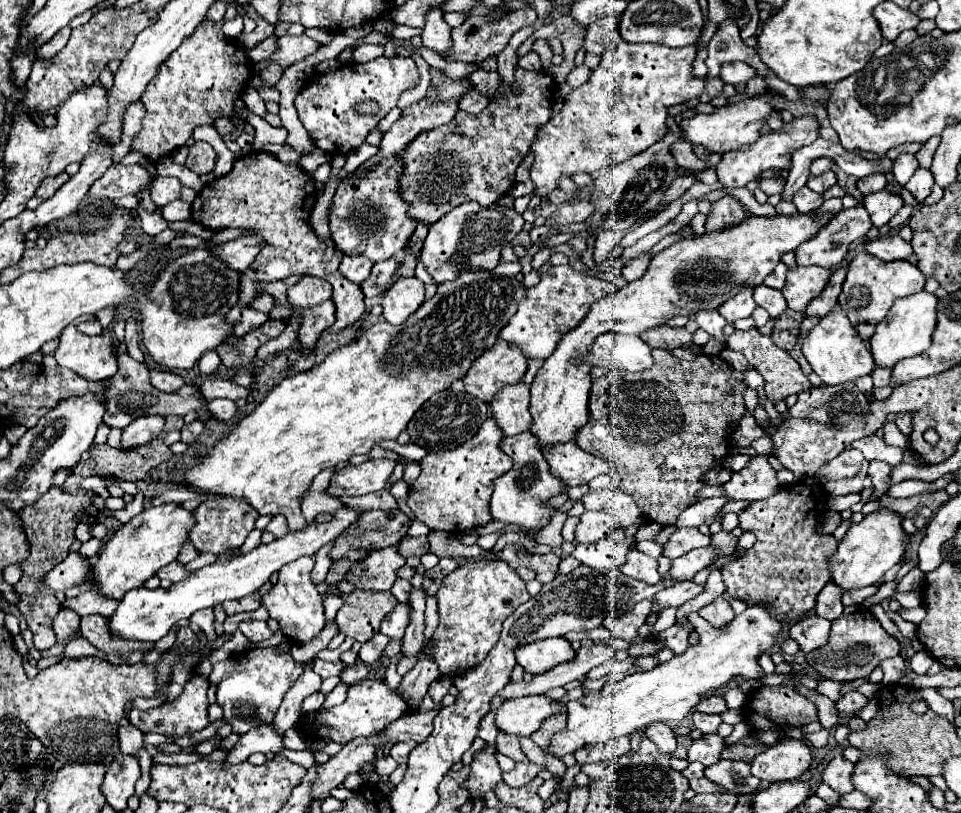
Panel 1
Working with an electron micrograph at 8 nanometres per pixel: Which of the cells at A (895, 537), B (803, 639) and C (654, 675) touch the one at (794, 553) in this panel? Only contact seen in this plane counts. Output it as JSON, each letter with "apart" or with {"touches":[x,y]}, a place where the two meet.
{"A":{"touches":[828,562]},"B":{"touches":[801,618]},"C":{"touches":[766,608]}}

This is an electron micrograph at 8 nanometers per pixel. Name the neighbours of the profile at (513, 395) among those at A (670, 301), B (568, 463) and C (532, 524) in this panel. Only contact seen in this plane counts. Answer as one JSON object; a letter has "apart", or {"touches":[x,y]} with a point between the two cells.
{"A":{"touches":[528,408]},"B":"apart","C":{"touches":[516,434]}}

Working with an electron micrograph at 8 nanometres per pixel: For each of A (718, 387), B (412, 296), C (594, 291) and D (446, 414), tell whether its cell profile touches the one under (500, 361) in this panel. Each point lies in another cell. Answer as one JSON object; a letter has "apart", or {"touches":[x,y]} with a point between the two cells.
{"A":"apart","B":"apart","C":{"touches":[514,344]},"D":{"touches":[475,397]}}

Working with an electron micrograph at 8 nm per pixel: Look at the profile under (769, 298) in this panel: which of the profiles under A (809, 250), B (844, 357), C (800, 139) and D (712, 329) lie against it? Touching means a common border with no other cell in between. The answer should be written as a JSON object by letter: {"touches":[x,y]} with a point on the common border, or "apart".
{"A":"apart","B":"apart","C":"apart","D":"apart"}

